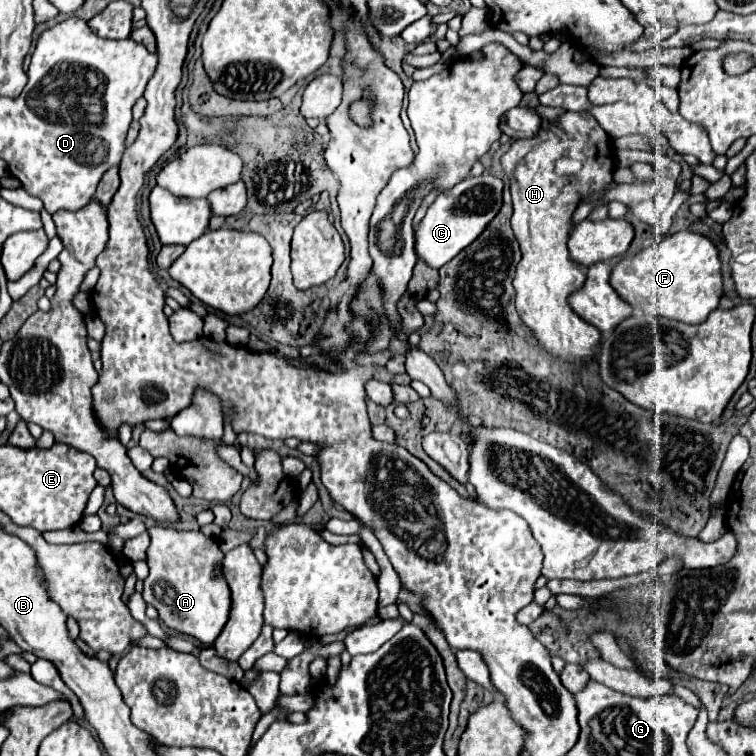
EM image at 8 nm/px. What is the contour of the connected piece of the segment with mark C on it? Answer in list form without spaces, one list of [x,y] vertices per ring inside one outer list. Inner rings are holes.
[[[484,172],[482,176],[464,178],[454,188],[440,192],[414,232],[418,258],[424,260],[430,268],[440,268],[470,242],[474,242],[474,238],[478,238],[494,214],[498,214],[502,206],[502,186],[502,180]]]

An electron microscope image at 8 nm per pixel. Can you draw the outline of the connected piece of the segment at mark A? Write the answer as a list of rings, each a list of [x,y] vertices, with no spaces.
[[[154,526],[148,532],[152,544],[148,548],[150,574],[144,580],[142,590],[144,602],[158,610],[160,622],[170,630],[194,636],[202,644],[210,646],[222,632],[230,612],[230,588],[224,578],[212,580],[214,562],[222,562],[218,540],[206,538],[202,532],[186,532],[166,526]]]

